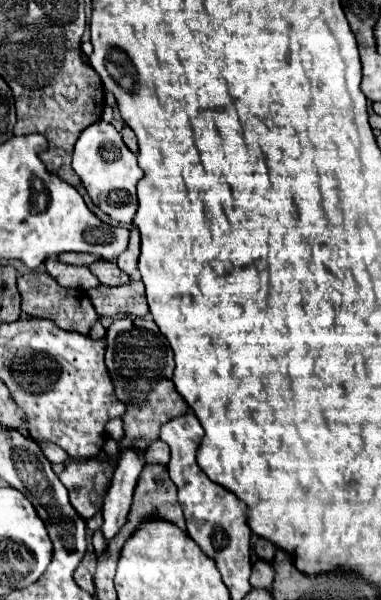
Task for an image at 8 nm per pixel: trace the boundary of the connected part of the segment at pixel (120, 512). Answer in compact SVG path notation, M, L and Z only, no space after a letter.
M136 448L122 450L116 462L116 468L114 468L108 494L104 498L104 506L102 506L102 516L104 516L102 532L106 540L110 540L120 530L120 526L126 522L128 510L132 504L132 492L136 488L136 482L140 478L144 464L146 462L142 454L138 454Z

